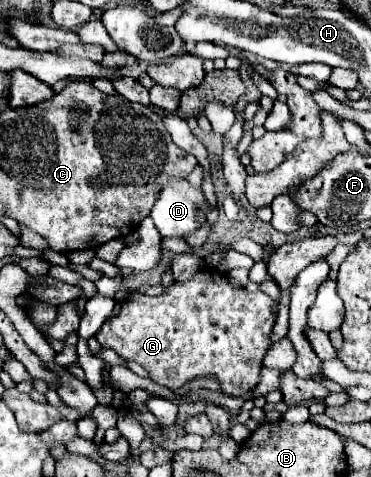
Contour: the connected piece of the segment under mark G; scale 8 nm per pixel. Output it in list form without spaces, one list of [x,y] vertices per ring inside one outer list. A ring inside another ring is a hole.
[[[212,268],[198,270],[186,282],[174,282],[168,290],[156,298],[148,294],[132,294],[122,302],[120,314],[110,322],[104,322],[96,334],[96,340],[104,348],[112,348],[118,356],[138,362],[154,382],[178,390],[196,378],[216,378],[220,392],[228,396],[240,396],[260,382],[262,358],[270,346],[270,334],[276,322],[276,302],[262,290],[250,292],[230,284],[226,274]]]

